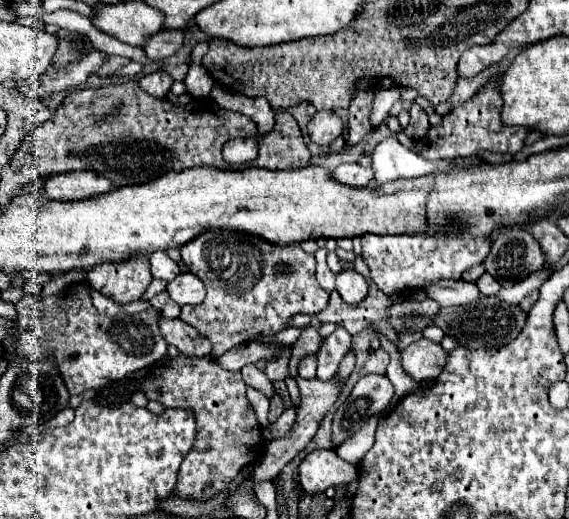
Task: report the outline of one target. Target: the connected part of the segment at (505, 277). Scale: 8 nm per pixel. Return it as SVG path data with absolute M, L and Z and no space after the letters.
M519 226L503 230L503 234L495 238L489 256L485 258L487 272L497 278L501 286L523 282L527 274L541 270L543 264L545 258L539 242L535 242L527 228Z

